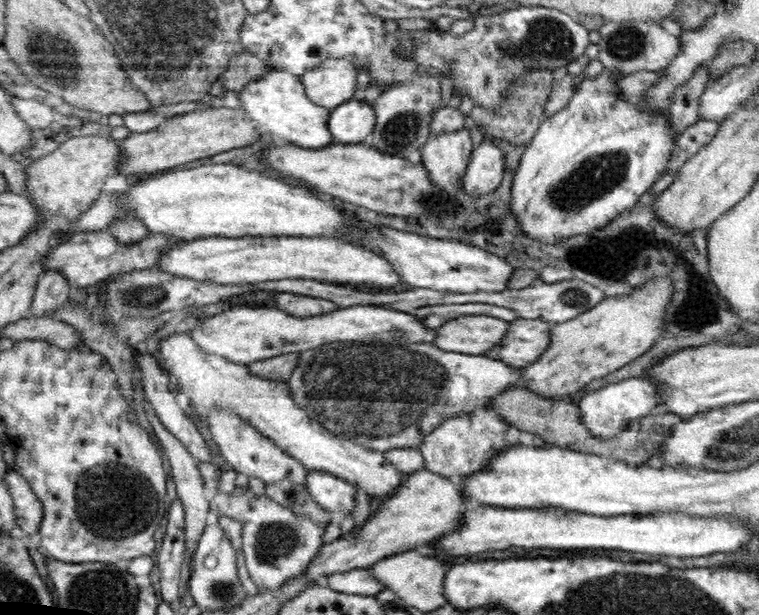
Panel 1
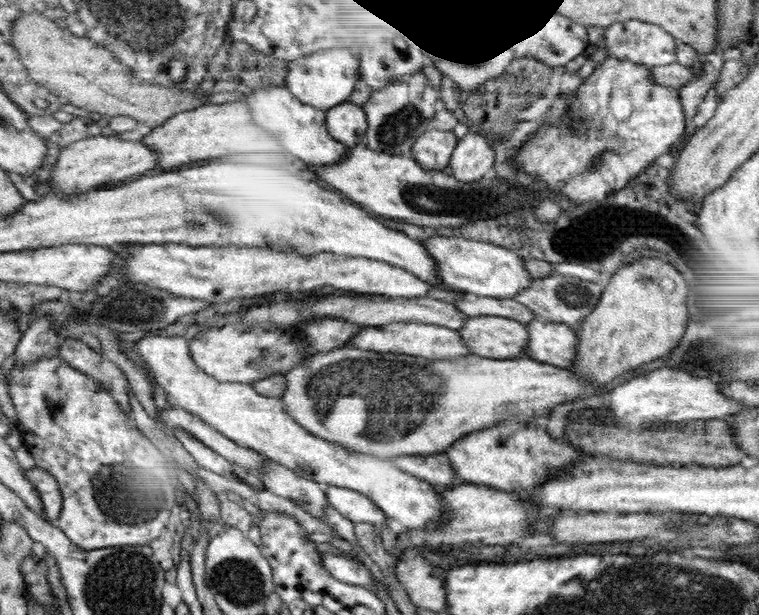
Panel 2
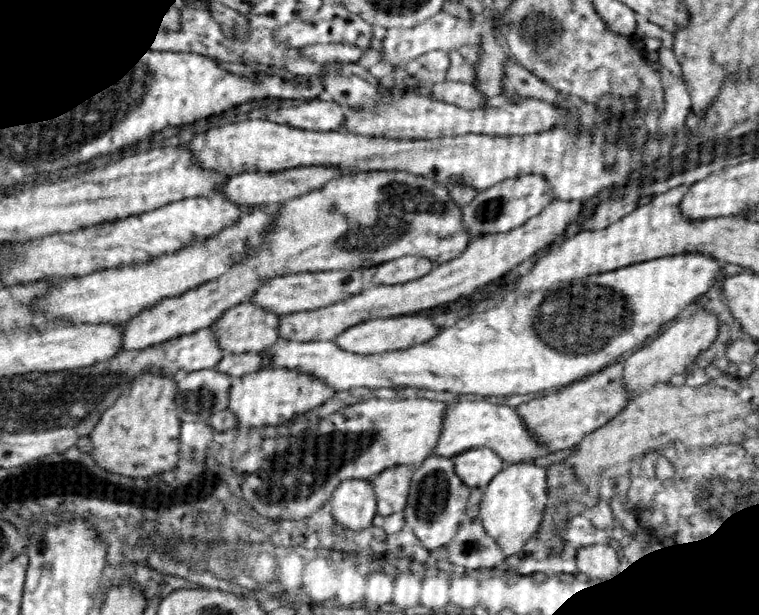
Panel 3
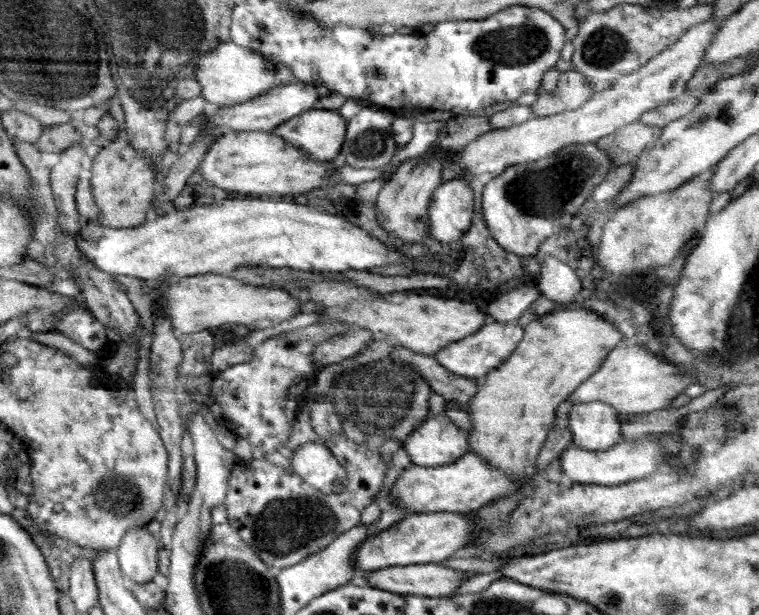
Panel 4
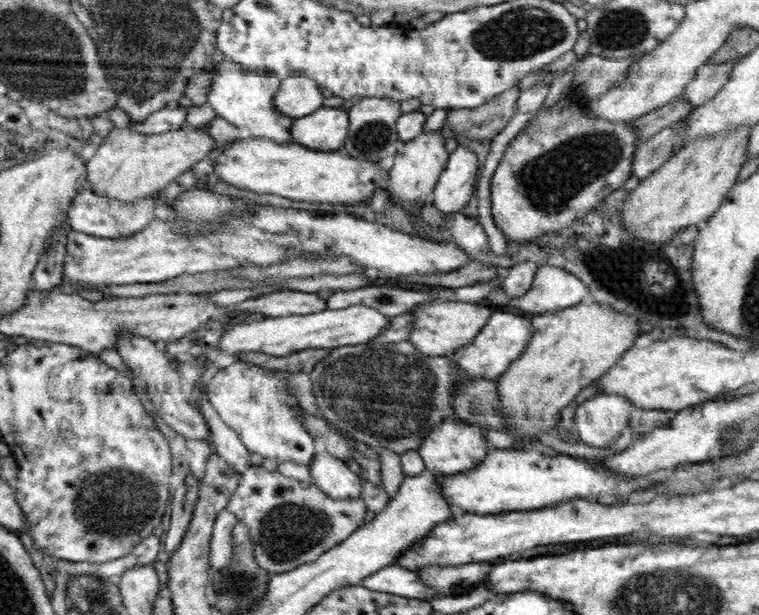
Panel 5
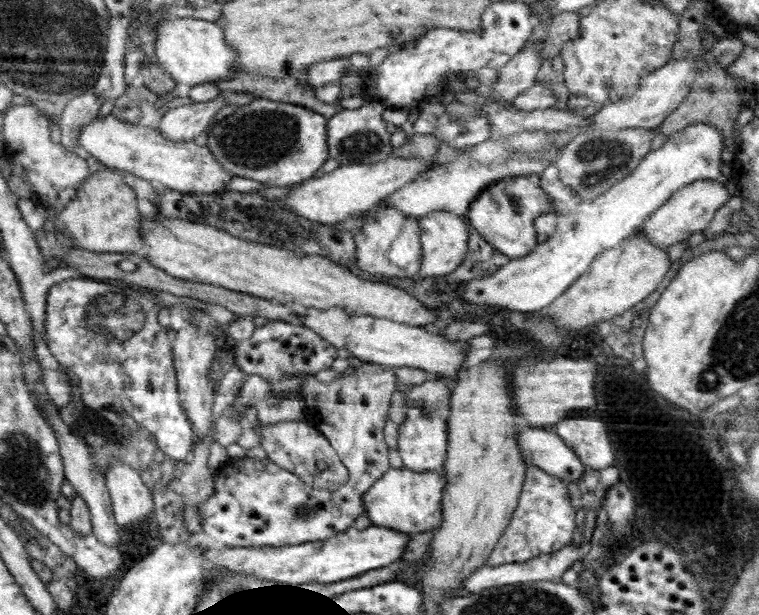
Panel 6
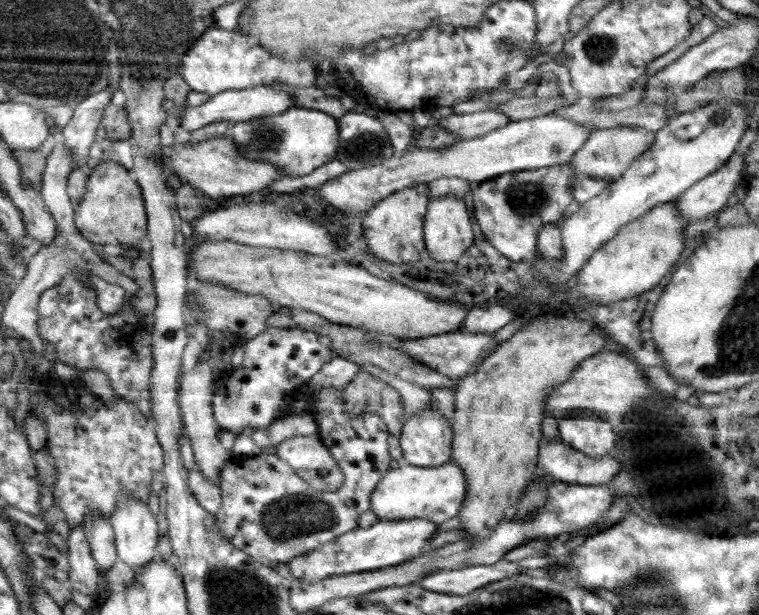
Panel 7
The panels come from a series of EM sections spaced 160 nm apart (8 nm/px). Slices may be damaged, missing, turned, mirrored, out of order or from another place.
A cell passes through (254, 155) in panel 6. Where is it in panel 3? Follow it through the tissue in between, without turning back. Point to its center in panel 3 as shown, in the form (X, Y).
(476, 467)

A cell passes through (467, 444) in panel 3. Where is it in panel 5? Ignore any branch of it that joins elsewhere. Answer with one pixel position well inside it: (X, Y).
(247, 99)

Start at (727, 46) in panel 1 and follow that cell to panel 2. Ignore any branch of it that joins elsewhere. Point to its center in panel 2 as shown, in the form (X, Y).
(736, 0)

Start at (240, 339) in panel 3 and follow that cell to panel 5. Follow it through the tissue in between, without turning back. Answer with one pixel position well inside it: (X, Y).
(438, 328)

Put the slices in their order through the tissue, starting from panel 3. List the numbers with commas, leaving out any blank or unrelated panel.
3, 2, 1, 5, 4, 7, 6

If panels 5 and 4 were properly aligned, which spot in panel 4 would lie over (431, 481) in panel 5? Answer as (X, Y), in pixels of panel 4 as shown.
(424, 478)

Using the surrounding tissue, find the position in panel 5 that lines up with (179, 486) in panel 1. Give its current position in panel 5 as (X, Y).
(187, 484)

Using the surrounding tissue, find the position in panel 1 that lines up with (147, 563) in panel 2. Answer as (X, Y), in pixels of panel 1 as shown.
(131, 577)

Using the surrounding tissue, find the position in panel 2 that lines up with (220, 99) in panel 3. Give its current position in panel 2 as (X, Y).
(443, 574)

